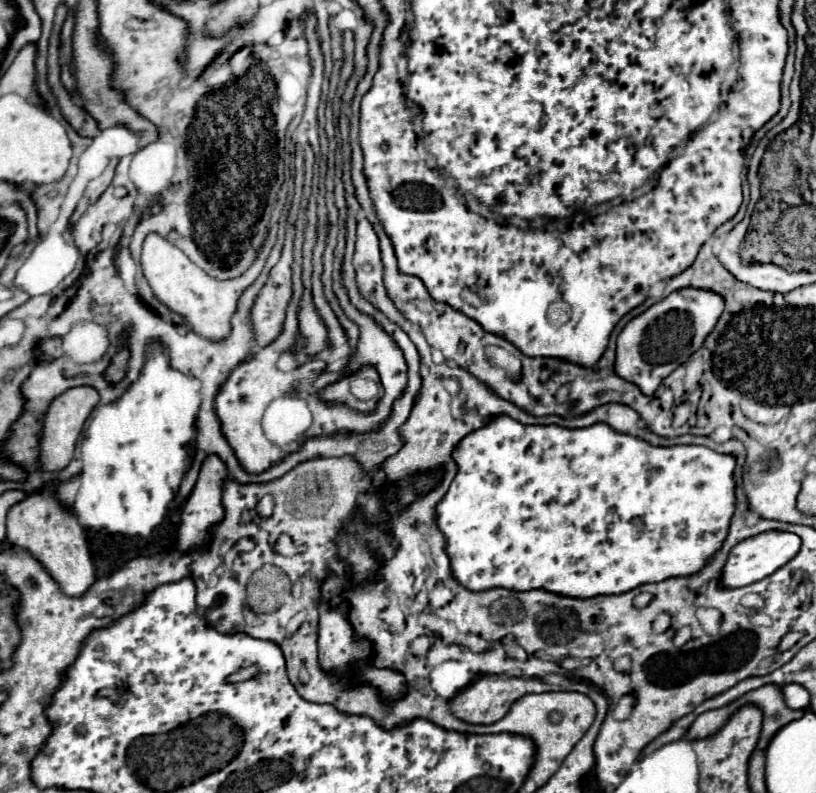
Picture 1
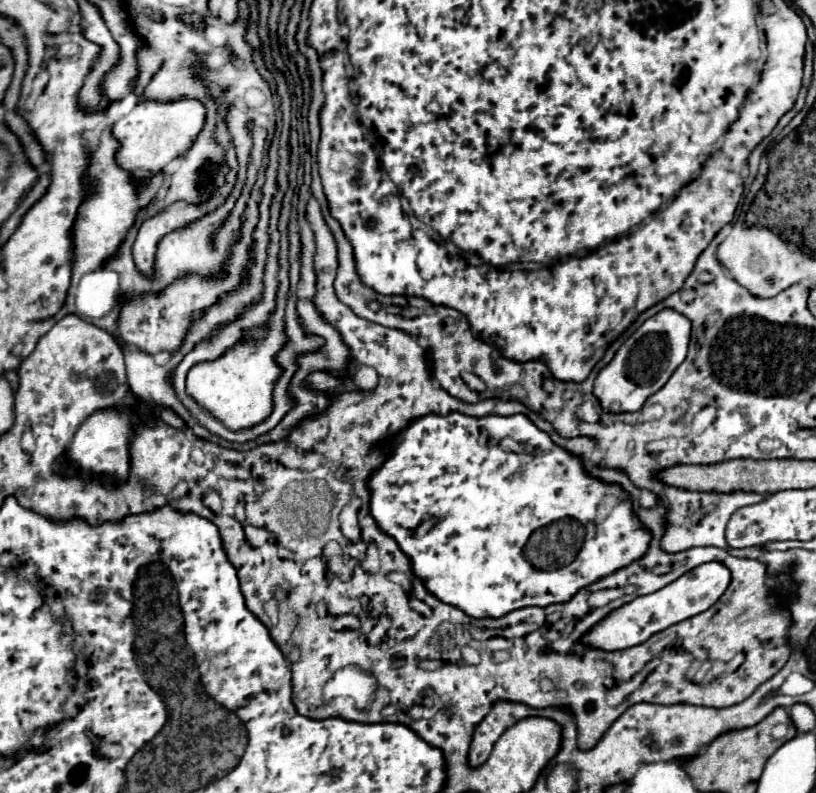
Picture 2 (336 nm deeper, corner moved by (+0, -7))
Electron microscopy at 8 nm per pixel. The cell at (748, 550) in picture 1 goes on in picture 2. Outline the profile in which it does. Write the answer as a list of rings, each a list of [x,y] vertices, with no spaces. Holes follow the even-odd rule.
[[[710,561],[710,563],[698,565],[692,571],[678,577],[674,583],[662,587],[660,591],[638,597],[638,599],[614,609],[606,619],[602,619],[596,627],[592,627],[582,637],[582,641],[588,643],[590,647],[598,647],[604,651],[618,651],[618,649],[628,649],[628,647],[640,645],[640,643],[648,641],[654,633],[660,633],[674,623],[680,623],[688,617],[694,617],[706,609],[710,609],[724,595],[730,581],[732,581],[732,573],[724,563]]]

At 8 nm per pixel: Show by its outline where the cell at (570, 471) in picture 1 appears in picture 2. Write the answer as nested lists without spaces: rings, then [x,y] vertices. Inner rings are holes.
[[[448,413],[448,415],[424,415],[416,421],[412,421],[400,435],[392,439],[394,451],[390,459],[372,473],[368,487],[372,491],[372,501],[370,501],[370,515],[378,523],[378,527],[392,535],[398,543],[398,547],[410,557],[414,575],[422,579],[424,587],[436,595],[440,601],[454,605],[468,613],[470,617],[502,617],[510,611],[538,605],[538,607],[548,607],[552,603],[566,603],[570,601],[582,587],[588,587],[596,583],[602,577],[608,577],[616,573],[616,569],[622,569],[624,565],[630,565],[632,561],[638,561],[648,553],[648,545],[652,541],[652,531],[644,527],[640,517],[634,513],[632,501],[624,489],[616,483],[604,483],[598,477],[592,477],[586,469],[580,457],[572,457],[566,449],[560,449],[548,433],[540,431],[526,415],[510,415],[510,417],[500,417],[500,415],[488,415],[488,417],[468,417],[464,413]],[[542,531],[542,547],[548,547],[546,553],[542,553],[542,563],[532,563],[524,557],[526,543],[530,541],[532,533]]]

